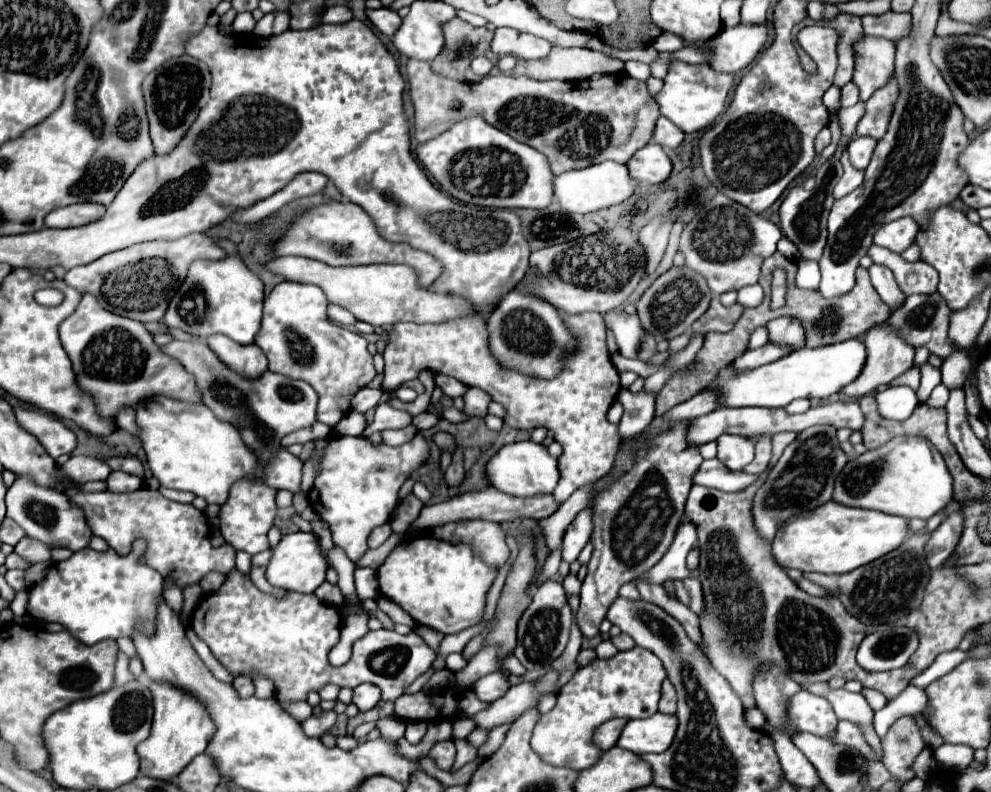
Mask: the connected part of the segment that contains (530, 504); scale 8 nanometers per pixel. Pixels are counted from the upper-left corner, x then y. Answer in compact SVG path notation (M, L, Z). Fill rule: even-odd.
M488 487L484 491L478 493L464 493L458 497L452 497L450 501L438 503L438 505L426 505L420 511L420 517L414 521L414 527L424 527L424 529L432 529L438 525L444 525L448 521L458 521L458 519L490 519L490 521L514 521L514 519L544 519L550 517L556 509L558 509L558 501L554 501L554 495L550 497L510 497L508 493L502 493L494 487Z

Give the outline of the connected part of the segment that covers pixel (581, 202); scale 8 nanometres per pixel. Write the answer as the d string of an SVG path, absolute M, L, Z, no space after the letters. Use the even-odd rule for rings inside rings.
M604 161L586 169L566 171L554 179L554 197L568 213L592 213L598 209L620 205L634 193L634 189L636 181L630 177L628 167L614 161Z

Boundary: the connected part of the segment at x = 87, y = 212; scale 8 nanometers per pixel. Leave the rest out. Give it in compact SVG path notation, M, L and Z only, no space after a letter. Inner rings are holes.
M78 203L78 205L68 205L62 209L54 209L46 217L46 227L56 227L56 229L66 229L66 227L80 227L90 221L96 221L104 215L106 207L98 203Z

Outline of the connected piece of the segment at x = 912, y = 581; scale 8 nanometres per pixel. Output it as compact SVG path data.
M930 533L912 535L904 541L894 553L882 557L882 561L874 561L874 565L864 565L862 569L854 569L846 575L822 575L822 573L804 573L806 579L824 587L828 595L838 597L850 615L858 617L866 625L892 623L902 619L906 613L918 609L924 597L926 583L930 579L930 567L926 565L924 545Z

